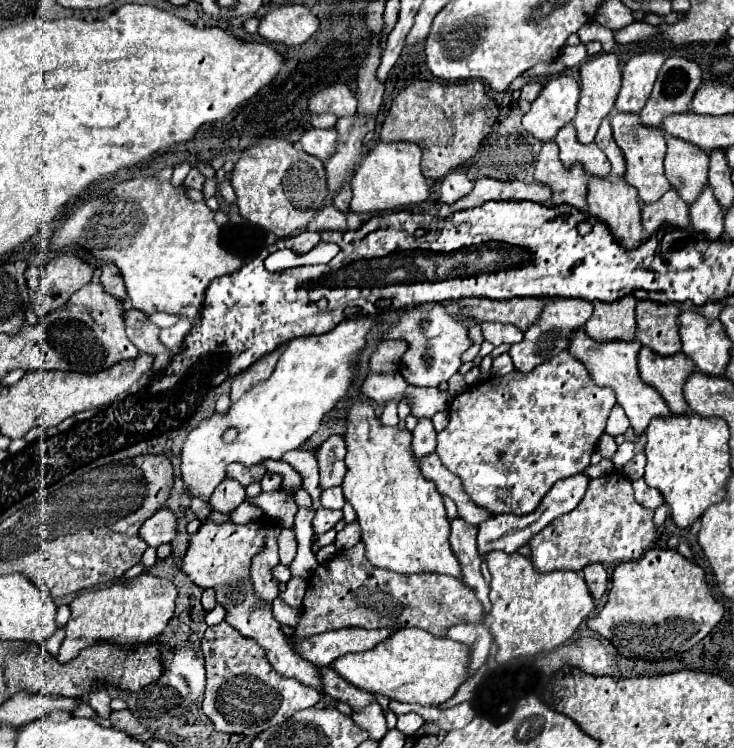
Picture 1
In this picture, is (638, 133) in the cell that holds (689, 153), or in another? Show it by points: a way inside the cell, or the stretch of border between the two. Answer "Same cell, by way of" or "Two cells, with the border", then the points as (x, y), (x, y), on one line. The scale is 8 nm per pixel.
Two cells, with the border (667, 135), (667, 152), (664, 158), (664, 168), (666, 178), (668, 179), (668, 182), (671, 184), (671, 187)

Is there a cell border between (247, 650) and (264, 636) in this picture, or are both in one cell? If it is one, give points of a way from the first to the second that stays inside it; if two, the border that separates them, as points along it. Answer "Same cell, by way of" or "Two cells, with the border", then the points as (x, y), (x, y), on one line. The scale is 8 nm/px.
Two cells, with the border (225, 621), (236, 628), (242, 636), (254, 640), (258, 646), (261, 646), (265, 650), (270, 666), (278, 674), (289, 679), (298, 680)

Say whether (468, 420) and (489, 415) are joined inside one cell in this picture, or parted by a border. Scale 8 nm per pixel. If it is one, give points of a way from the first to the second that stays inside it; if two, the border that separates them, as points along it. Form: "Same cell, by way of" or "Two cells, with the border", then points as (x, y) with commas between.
Same cell, by way of (482, 417)

